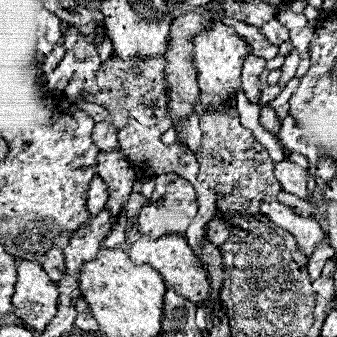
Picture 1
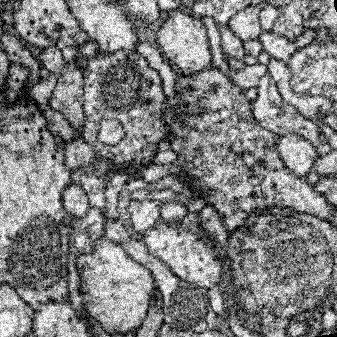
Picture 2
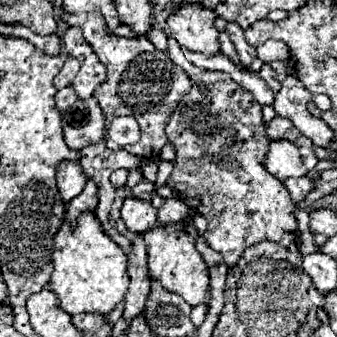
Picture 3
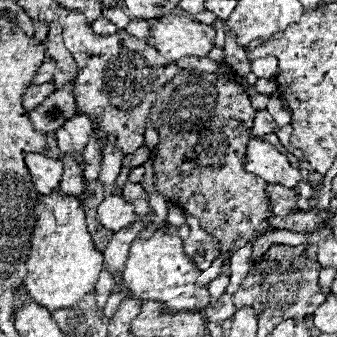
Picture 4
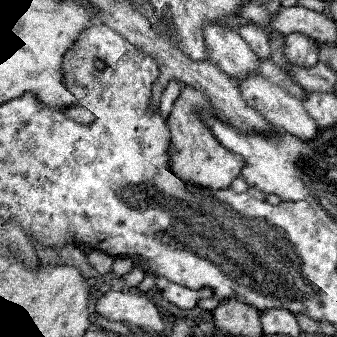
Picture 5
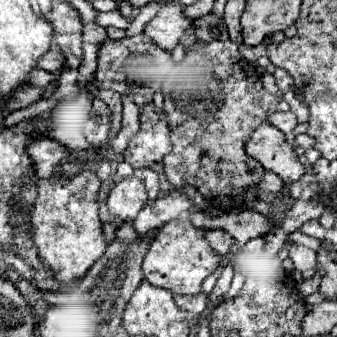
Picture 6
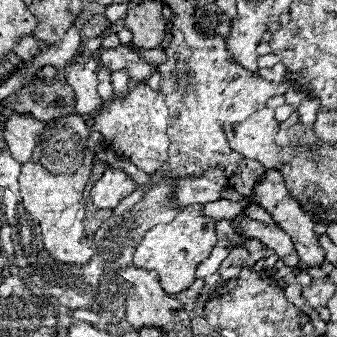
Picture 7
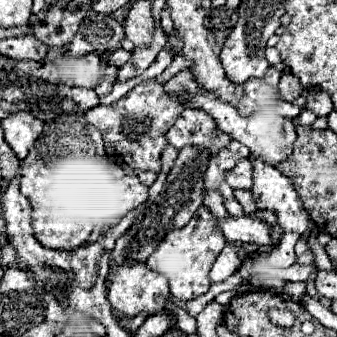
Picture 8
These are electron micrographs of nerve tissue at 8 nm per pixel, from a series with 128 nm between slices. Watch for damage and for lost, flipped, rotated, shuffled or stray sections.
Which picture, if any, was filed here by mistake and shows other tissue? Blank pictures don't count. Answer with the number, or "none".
5

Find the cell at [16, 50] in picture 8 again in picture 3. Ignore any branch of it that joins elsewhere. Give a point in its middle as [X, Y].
[67, 75]

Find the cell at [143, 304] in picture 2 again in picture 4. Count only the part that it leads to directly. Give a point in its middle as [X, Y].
[63, 265]

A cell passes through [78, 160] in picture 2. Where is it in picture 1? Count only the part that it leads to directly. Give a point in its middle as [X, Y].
[121, 177]

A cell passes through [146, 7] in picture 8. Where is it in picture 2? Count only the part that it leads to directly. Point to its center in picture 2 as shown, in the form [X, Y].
[182, 39]

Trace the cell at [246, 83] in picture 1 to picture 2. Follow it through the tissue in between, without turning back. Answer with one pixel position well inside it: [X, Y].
[232, 47]

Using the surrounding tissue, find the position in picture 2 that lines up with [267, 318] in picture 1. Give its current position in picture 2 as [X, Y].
[284, 283]

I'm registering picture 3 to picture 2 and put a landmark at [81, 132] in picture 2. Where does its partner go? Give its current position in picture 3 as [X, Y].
[96, 124]

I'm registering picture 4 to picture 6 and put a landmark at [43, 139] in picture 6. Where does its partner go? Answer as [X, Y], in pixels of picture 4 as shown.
[23, 146]

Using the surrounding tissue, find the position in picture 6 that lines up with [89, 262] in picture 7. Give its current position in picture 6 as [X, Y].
[84, 259]

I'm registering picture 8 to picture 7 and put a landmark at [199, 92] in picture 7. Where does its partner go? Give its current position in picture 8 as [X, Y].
[208, 91]

